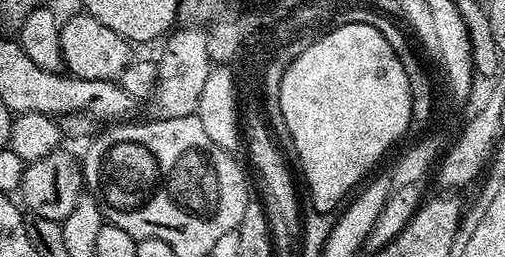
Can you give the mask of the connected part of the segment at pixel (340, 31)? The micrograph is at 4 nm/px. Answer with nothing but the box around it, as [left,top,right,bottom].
[278,19,412,213]

